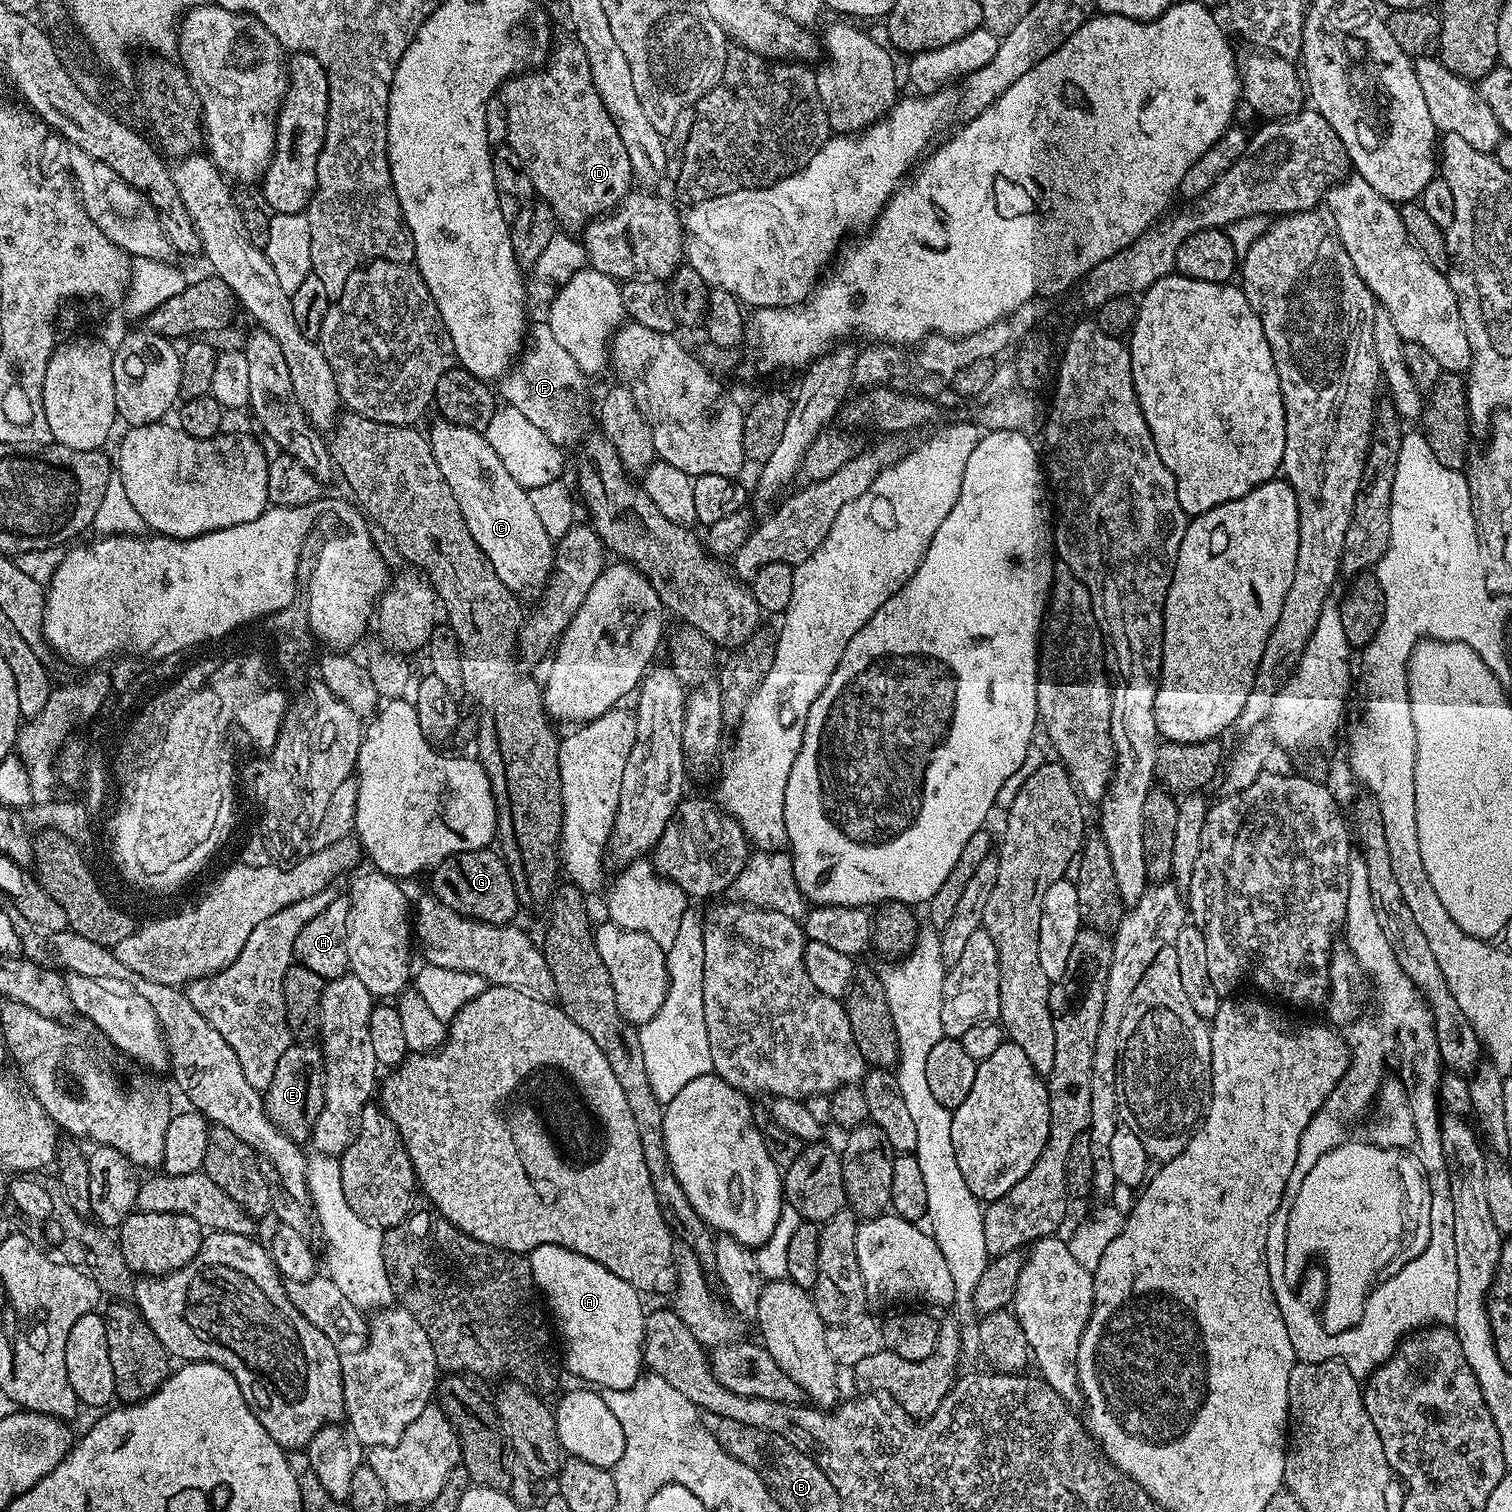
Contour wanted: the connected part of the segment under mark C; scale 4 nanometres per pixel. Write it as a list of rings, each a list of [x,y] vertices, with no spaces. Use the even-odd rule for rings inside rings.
[[[436,418],[426,435],[442,478],[446,478],[454,498],[458,498],[466,530],[474,534],[474,542],[478,542],[478,550],[494,566],[494,574],[521,598],[543,593],[554,572],[554,539],[542,526],[528,497],[529,489],[514,482],[483,431]]]

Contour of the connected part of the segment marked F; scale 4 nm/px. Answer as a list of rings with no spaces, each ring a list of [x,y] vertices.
[[[547,322],[531,325],[530,331],[526,336],[526,343],[518,357],[518,362],[513,363],[512,367],[500,377],[498,381],[498,396],[501,401],[509,408],[517,408],[524,417],[550,442],[554,442],[561,450],[575,449],[583,441],[588,428],[588,384],[584,372],[578,370],[578,365],[570,358],[569,353],[557,343],[554,334],[550,334],[550,326]]]

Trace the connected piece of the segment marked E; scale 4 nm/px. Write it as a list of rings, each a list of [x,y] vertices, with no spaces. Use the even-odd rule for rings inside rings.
[[[293,1042],[278,1058],[274,1078],[263,1092],[264,1109],[274,1126],[297,1142],[311,1141],[318,1114],[324,1109],[324,1053],[316,1042]]]

